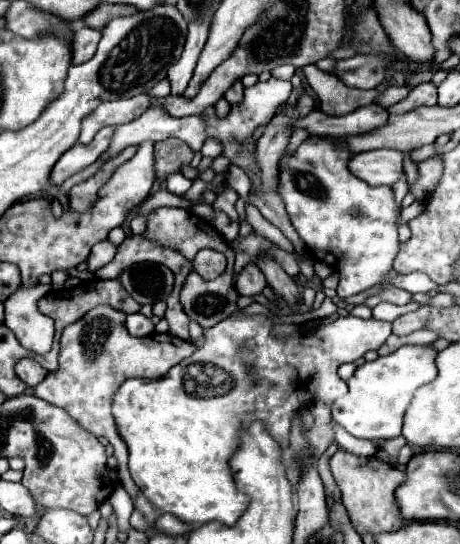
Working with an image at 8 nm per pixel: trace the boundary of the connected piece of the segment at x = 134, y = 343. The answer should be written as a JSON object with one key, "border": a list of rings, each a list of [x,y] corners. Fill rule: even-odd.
{"border":[[[95,306],[77,322],[65,326],[61,336],[59,368],[49,372],[43,382],[39,382],[33,392],[35,396],[47,400],[53,406],[63,408],[75,422],[85,426],[91,434],[105,436],[115,450],[117,458],[117,478],[131,500],[137,498],[139,488],[127,470],[127,446],[117,436],[117,426],[111,414],[113,394],[127,378],[161,378],[175,364],[189,358],[197,348],[173,334],[153,334],[145,338],[135,338],[125,330],[125,312],[113,306]]]}

